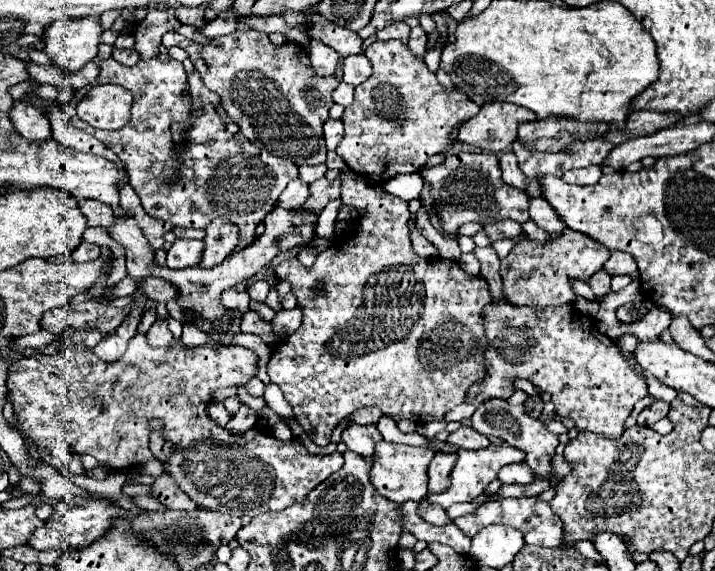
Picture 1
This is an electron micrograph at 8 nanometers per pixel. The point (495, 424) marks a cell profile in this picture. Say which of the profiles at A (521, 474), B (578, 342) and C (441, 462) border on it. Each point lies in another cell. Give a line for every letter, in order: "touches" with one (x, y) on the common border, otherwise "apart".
A: touches (529, 468)
B: touches (487, 399)
C: apart

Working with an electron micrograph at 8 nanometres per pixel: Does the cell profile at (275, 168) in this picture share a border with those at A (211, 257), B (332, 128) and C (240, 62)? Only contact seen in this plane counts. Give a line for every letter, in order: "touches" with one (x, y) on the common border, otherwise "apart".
A: touches (214, 219)
B: apart
C: touches (268, 151)

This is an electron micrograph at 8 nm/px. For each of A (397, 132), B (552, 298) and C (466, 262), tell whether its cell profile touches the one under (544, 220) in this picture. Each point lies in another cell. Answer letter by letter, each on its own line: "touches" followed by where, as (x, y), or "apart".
A: apart
B: touches (561, 233)
C: apart

